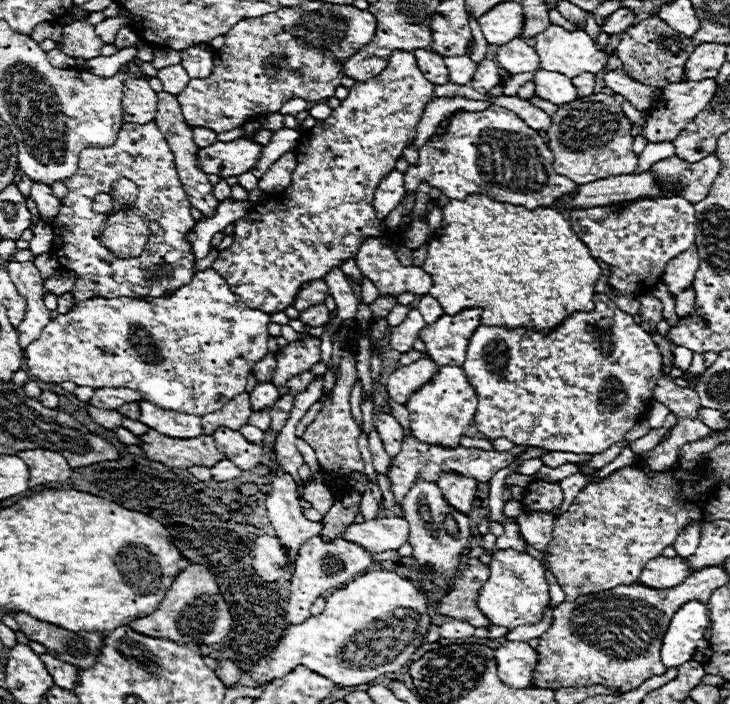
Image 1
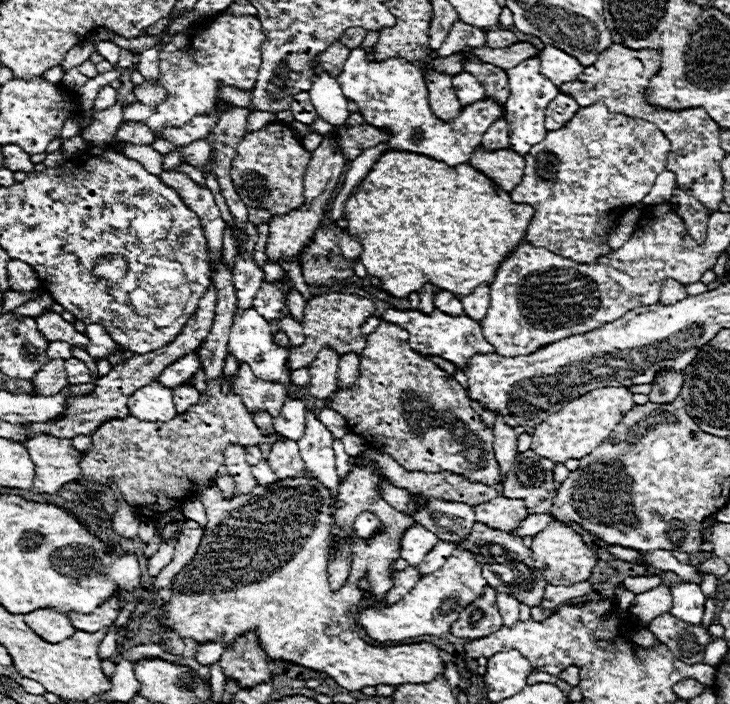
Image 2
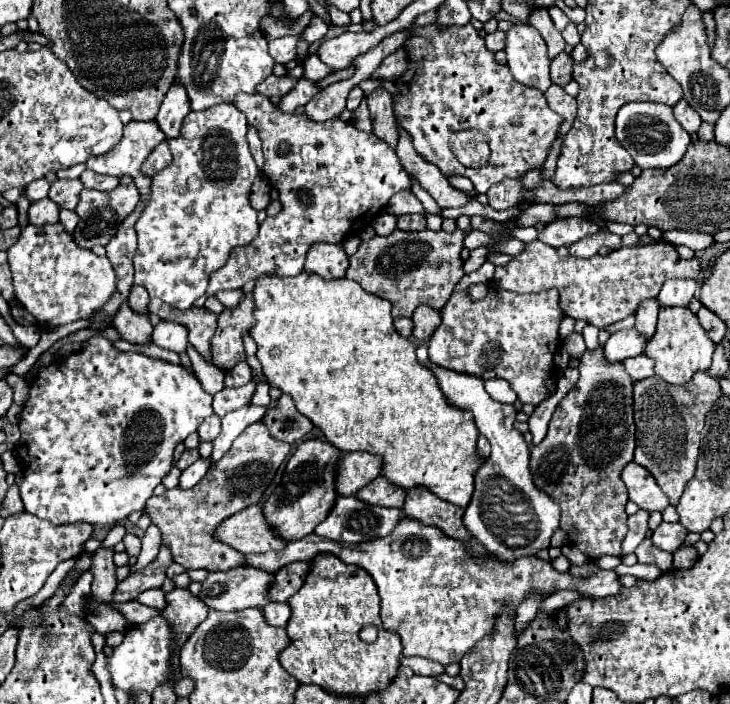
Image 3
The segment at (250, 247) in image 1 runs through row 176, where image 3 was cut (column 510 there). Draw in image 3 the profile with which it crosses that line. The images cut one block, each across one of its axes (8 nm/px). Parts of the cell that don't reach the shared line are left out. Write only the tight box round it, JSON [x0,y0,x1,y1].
[430,284,564,404]

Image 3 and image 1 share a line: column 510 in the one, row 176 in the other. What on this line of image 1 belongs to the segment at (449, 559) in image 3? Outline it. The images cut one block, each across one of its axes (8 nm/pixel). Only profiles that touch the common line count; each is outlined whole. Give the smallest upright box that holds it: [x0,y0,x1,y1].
[550,94,638,184]

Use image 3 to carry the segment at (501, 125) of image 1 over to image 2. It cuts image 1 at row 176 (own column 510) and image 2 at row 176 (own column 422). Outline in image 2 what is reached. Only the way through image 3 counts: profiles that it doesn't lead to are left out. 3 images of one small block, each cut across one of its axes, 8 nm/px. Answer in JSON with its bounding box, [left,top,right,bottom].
[330,48,504,220]

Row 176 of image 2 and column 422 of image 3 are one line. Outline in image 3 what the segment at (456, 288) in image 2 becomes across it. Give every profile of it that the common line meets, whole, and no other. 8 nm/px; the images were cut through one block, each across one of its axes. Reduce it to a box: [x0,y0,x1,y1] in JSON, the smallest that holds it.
[252,274,486,508]

